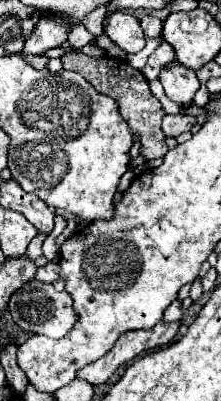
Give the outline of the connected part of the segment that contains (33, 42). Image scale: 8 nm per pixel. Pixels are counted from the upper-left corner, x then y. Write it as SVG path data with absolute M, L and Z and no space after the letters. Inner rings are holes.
M38 20L32 36L24 42L24 56L40 56L46 54L50 48L62 46L66 42L70 28L64 24L56 24L56 20Z

